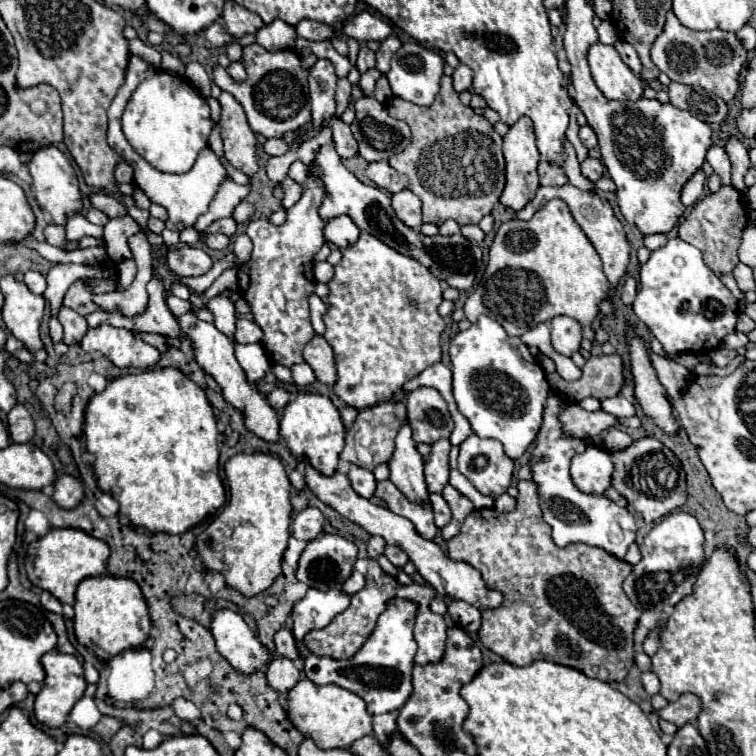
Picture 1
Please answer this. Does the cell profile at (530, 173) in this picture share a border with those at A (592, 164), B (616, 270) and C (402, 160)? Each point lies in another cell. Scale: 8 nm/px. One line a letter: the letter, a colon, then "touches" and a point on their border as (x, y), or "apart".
A: apart
B: touches (530, 200)
C: touches (504, 169)

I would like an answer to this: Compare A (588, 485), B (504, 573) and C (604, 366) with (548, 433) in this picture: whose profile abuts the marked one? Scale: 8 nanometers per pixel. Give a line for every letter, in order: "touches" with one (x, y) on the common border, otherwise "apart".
A: touches (571, 477)
B: touches (569, 543)
C: touches (559, 396)

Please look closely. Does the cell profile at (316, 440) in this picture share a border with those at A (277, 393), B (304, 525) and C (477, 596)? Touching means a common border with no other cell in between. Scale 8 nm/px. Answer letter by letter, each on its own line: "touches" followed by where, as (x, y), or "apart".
A: touches (286, 404)
B: apart
C: touches (315, 467)

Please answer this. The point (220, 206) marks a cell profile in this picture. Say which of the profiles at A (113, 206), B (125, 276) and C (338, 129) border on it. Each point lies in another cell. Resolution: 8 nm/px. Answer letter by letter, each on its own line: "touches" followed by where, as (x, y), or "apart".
A: apart
B: apart
C: apart

